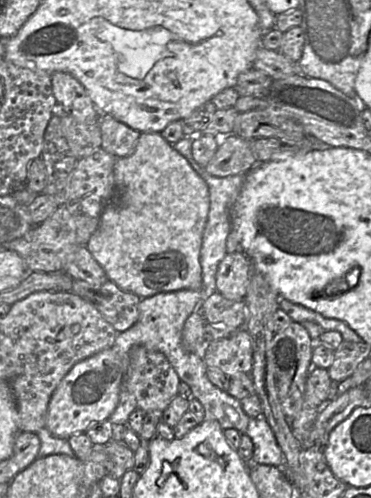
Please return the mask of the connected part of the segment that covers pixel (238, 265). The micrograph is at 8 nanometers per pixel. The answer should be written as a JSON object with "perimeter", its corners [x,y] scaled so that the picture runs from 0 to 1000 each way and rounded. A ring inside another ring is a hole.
{"perimeter":[[[652,506],[612,508],[588,534],[582,578],[596,594],[655,604],[677,554],[677,522]]]}

